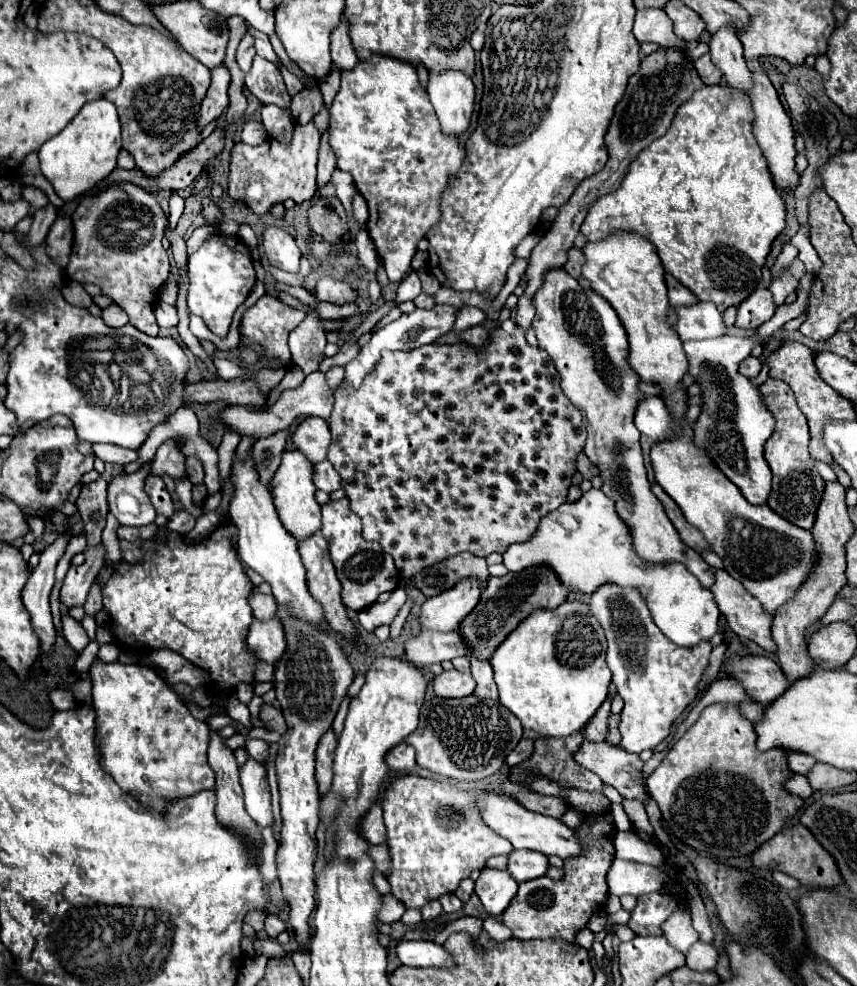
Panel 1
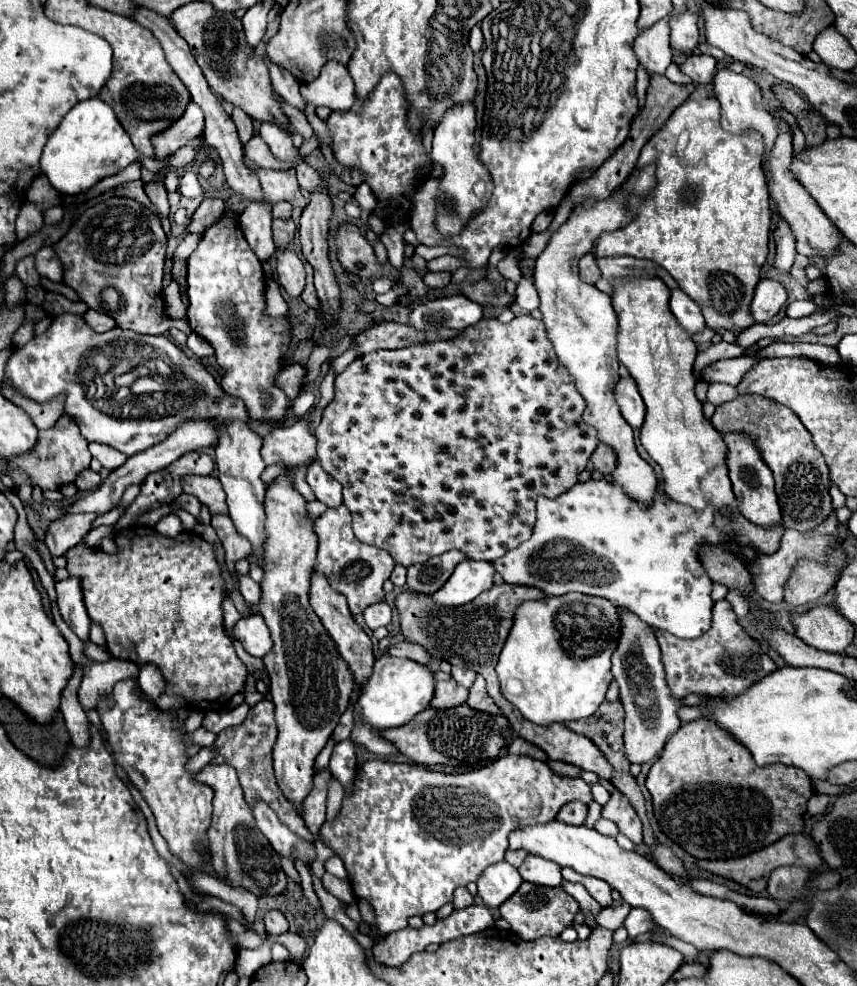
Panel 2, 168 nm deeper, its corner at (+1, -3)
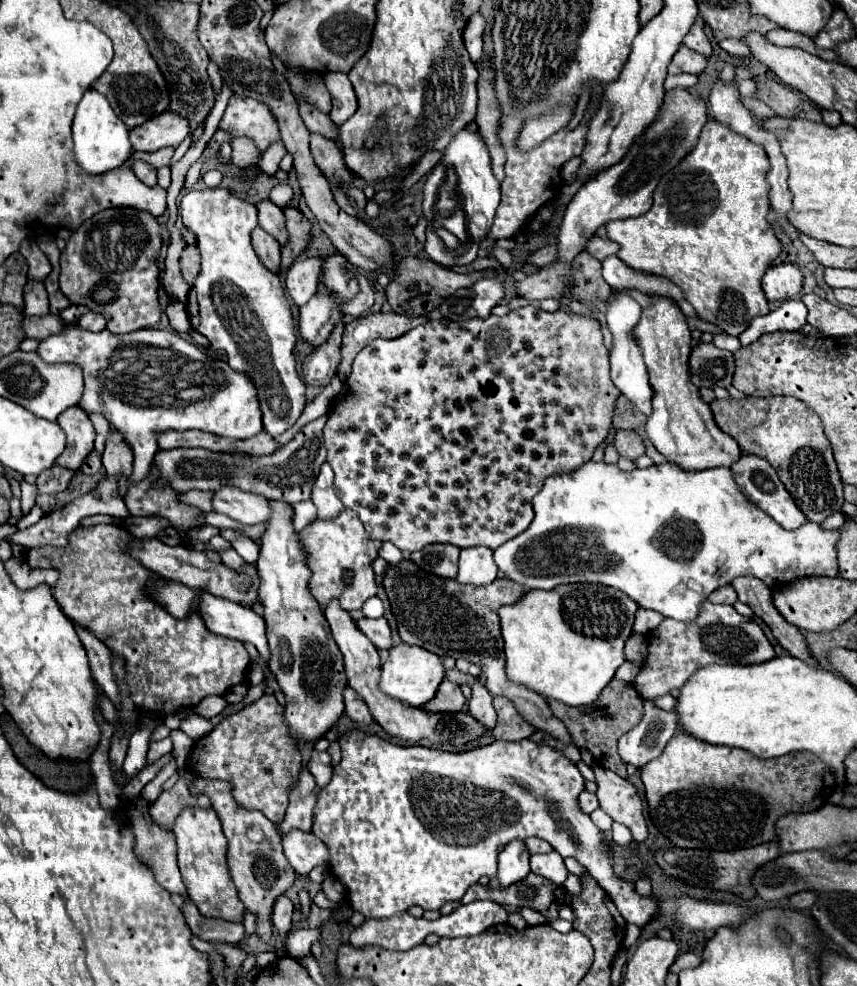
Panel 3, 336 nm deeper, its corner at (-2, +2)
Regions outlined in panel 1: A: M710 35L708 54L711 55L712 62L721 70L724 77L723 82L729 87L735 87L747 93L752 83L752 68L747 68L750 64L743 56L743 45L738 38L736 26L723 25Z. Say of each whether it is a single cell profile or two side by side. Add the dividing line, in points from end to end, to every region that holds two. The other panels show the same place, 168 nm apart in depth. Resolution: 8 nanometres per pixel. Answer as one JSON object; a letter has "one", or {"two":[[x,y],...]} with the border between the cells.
{"A":"one"}

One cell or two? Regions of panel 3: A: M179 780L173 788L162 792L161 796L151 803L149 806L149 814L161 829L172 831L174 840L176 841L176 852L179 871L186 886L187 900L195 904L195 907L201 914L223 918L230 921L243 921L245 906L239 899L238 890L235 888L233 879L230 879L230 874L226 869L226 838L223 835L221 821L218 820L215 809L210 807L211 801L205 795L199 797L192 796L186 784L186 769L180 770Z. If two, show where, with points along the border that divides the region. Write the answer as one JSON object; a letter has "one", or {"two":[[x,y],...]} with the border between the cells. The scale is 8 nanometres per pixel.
{"A":{"two":[[209,807],[188,804],[175,817],[171,827],[172,830]]}}

